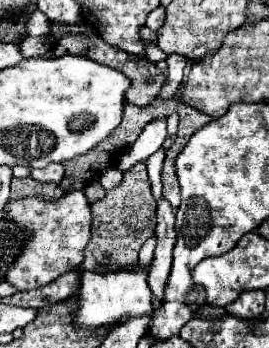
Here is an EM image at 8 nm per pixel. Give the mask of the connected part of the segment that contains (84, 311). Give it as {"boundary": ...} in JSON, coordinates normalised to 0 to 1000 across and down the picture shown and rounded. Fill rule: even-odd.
{"boundary":[[[576,681],[524,716],[524,756],[502,779],[420,779],[420,784],[301,784],[309,819],[294,836],[294,940],[375,945],[435,928],[450,911],[539,911],[569,899],[561,836],[546,825],[546,767],[561,761],[576,716]]]}

